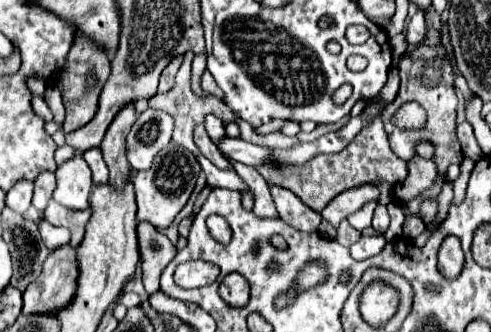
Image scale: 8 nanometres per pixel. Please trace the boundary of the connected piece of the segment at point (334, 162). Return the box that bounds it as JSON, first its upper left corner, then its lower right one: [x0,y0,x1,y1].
[256,118,406,212]

